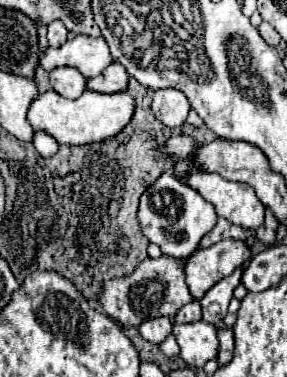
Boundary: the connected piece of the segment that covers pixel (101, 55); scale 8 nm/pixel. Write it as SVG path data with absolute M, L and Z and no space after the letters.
M76 35L70 37L62 47L48 47L38 57L38 67L52 71L56 67L76 67L86 79L100 75L112 63L112 55L102 37Z

